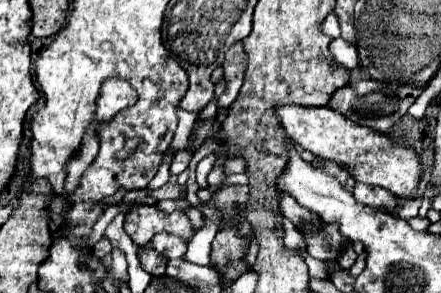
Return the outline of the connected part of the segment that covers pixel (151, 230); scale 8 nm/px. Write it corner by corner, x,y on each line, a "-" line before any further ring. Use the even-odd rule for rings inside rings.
136,206
136,208
132,208
126,214
124,228
132,238
144,238
144,244
151,241
158,232
178,234
186,240
190,240
196,234
184,212
176,210
172,214
166,214
166,212
158,210
156,206

